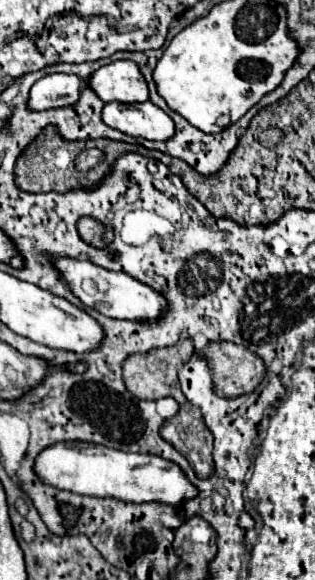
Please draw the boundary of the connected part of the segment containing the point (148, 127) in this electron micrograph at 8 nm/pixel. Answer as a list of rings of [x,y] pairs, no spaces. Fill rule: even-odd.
[[[109,102],[103,108],[103,122],[119,132],[145,140],[167,142],[175,136],[175,122],[153,102],[143,102],[139,106]]]

